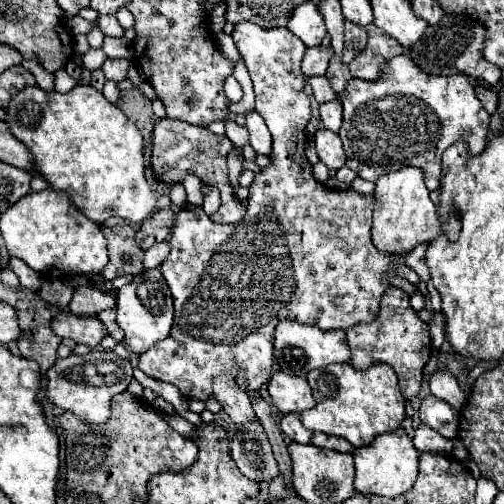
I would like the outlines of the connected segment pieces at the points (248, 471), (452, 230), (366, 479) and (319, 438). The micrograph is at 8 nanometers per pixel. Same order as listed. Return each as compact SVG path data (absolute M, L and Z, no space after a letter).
M258 419L244 423L242 431L234 431L230 455L236 461L240 473L256 483L276 479L280 475L270 441Z
M402 167L394 173L386 173L376 181L378 207L374 209L372 221L372 241L380 251L394 251L394 253L408 253L418 243L430 243L440 233L456 239L460 235L460 219L458 215L450 215L444 221L438 213L438 207L430 201L428 189L424 185L424 171L418 167Z
M402 427L374 437L370 445L358 447L354 451L354 463L356 463L354 487L356 491L362 491L366 495L384 495L384 497L398 497L406 493L416 481L418 457L420 457L420 451L414 449L412 439L408 437L406 429Z
M314 433L312 443L322 447L322 449L334 449L340 453L352 453L354 451L354 447L350 447L350 443L346 439L336 437L336 435L328 435L328 433Z

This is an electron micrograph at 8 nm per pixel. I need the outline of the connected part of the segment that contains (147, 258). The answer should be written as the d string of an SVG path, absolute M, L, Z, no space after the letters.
M162 241L162 243L152 245L152 247L144 253L144 267L146 267L146 269L160 267L162 261L168 257L168 253L170 253L170 241Z

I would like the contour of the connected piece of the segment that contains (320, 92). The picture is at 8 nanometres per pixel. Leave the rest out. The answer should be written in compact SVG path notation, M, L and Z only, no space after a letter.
M310 77L308 83L312 85L314 99L316 99L318 103L326 103L326 101L334 101L334 99L336 99L334 89L330 87L330 83L328 83L326 77Z

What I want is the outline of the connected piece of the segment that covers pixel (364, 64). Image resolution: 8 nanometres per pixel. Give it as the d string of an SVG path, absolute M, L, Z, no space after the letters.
M374 23L366 25L368 31L368 45L366 49L348 65L352 75L364 81L374 81L378 75L382 75L382 67L404 53L404 47L386 35L382 29L378 29Z

